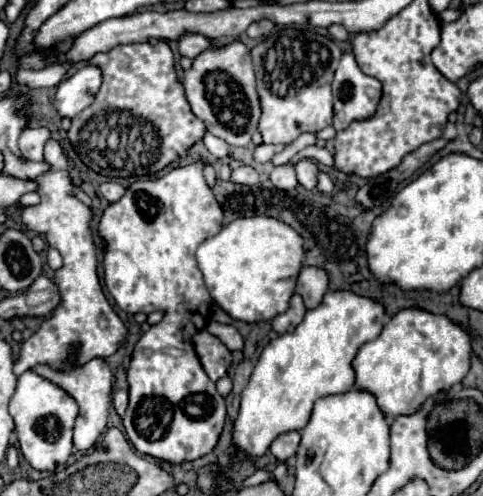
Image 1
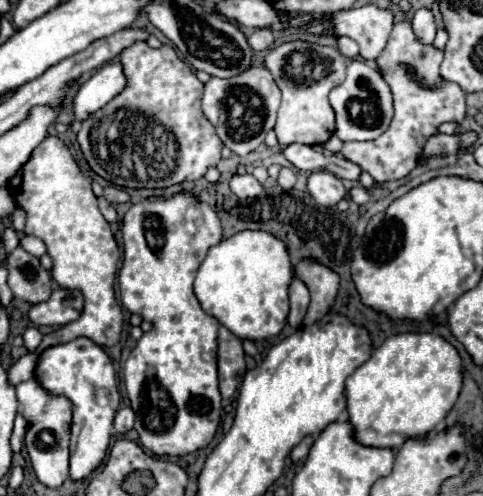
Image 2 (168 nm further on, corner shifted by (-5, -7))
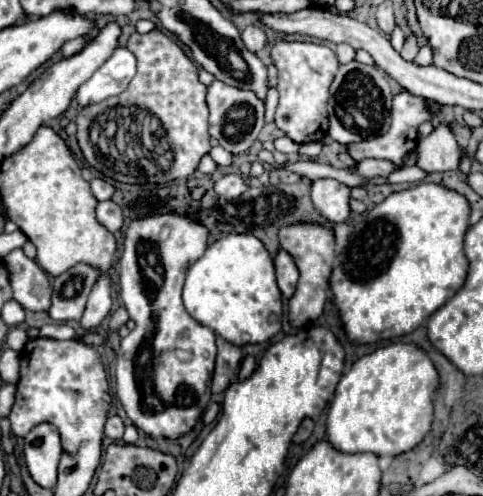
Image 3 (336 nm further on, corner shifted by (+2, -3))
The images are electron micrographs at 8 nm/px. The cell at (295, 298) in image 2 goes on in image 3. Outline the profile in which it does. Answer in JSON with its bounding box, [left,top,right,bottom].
[275,248,299,298]

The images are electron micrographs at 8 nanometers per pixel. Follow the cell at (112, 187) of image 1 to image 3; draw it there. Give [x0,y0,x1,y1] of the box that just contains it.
[91,178,115,200]

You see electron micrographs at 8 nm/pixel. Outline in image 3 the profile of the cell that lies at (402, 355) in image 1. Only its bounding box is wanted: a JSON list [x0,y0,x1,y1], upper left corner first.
[327,344,439,456]

